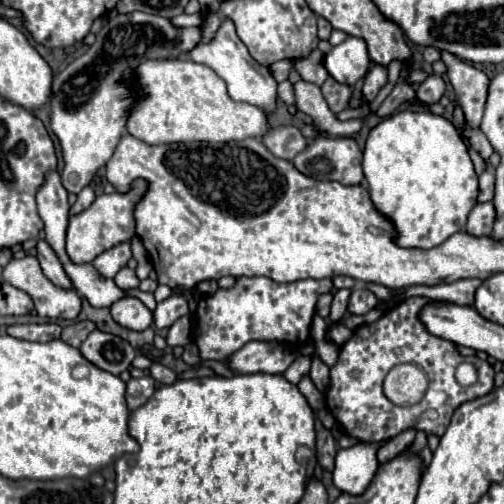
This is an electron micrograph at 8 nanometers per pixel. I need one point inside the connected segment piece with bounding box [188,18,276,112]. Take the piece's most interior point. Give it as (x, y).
(249, 81)

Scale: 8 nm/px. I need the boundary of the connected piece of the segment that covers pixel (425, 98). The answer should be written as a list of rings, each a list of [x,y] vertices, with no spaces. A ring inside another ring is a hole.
[[[432,74],[426,82],[422,82],[422,84],[418,86],[416,98],[422,100],[422,102],[426,102],[426,104],[434,104],[434,102],[438,102],[438,100],[442,98],[444,90],[446,90],[446,84],[444,84],[442,76]]]

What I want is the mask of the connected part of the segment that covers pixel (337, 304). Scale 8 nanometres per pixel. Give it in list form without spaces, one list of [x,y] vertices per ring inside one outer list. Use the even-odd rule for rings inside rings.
[[[338,290],[336,294],[334,294],[334,302],[332,302],[332,310],[330,310],[330,322],[338,322],[342,316],[344,316],[344,312],[346,312],[346,308],[348,308],[348,300],[350,300],[350,290]]]

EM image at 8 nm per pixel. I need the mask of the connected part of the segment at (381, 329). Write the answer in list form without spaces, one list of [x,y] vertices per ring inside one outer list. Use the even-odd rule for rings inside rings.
[[[424,296],[406,298],[394,308],[386,310],[380,320],[360,326],[360,330],[354,330],[352,338],[340,346],[338,364],[330,370],[330,388],[326,394],[326,402],[334,418],[342,424],[342,428],[364,442],[380,442],[394,438],[406,428],[426,430],[428,434],[442,436],[446,426],[450,424],[450,418],[454,410],[478,396],[484,396],[494,390],[494,368],[486,360],[476,360],[478,366],[478,382],[464,388],[456,382],[454,370],[458,364],[466,362],[468,358],[458,352],[458,346],[450,340],[432,336],[426,326],[420,322],[420,310],[432,302]],[[400,362],[410,362],[420,366],[430,384],[426,396],[420,400],[418,406],[412,408],[400,408],[392,404],[382,394],[382,380],[388,374],[388,370]]]

